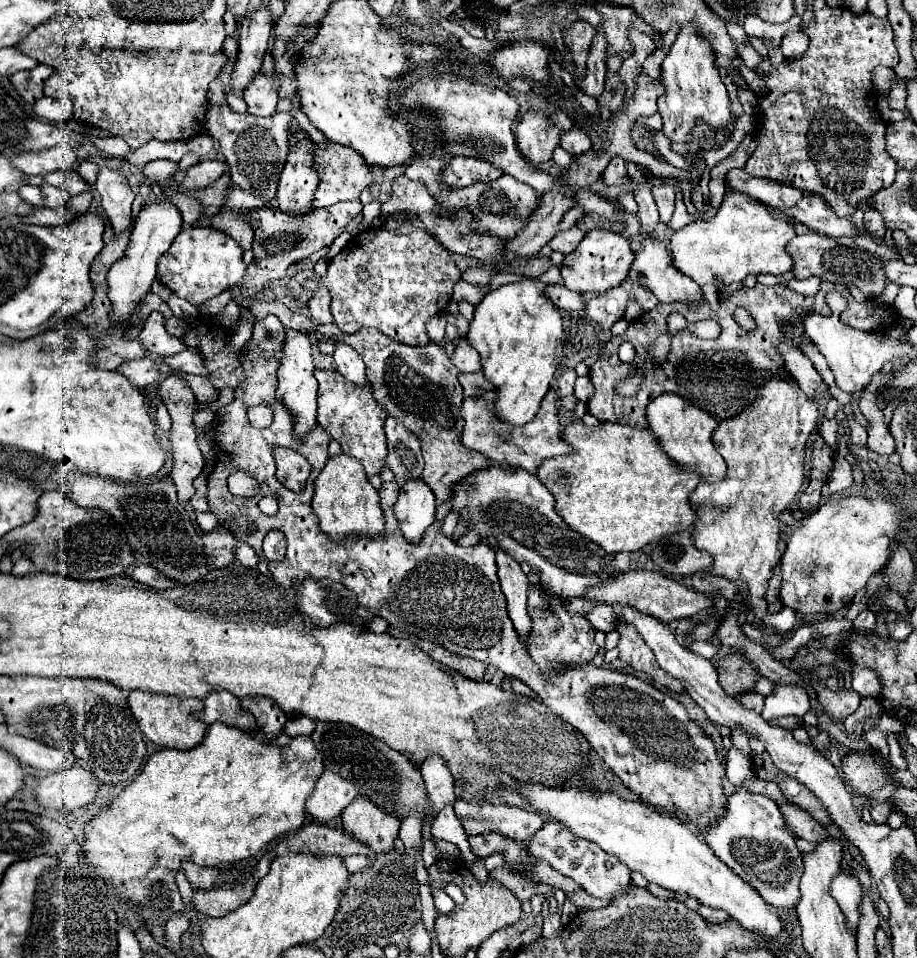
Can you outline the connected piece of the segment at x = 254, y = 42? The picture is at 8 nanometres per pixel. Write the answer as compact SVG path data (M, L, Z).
M262 3L258 11L252 11L242 19L240 35L238 35L240 51L232 73L234 93L242 93L244 87L256 75L256 71L262 67L270 31L272 31L272 11L266 3Z

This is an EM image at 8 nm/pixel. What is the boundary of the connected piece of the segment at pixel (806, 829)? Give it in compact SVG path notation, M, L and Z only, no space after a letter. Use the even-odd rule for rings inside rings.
M780 803L778 807L784 817L784 825L788 827L788 831L792 831L794 837L806 839L810 843L824 839L826 829L810 813L804 813L804 809L800 809L798 805L792 805L792 803Z

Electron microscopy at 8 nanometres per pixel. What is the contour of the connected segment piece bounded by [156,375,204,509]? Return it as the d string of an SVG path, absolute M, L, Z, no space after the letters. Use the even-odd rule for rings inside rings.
M172 375L168 379L164 379L156 393L164 399L164 405L172 417L172 429L170 429L170 439L172 439L172 451L174 451L174 467L172 467L172 481L178 489L178 501L182 505L186 505L190 509L190 499L194 497L196 489L192 485L192 481L200 475L202 467L204 467L204 457L202 457L202 451L198 449L198 443L196 443L196 433L194 433L193 427L193 415L194 415L194 405L196 403L195 395L188 387L186 379L180 377L180 375Z

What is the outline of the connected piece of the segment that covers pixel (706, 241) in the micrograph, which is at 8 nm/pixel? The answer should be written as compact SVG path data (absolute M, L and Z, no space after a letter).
M728 191L724 195L724 201L718 209L718 213L708 219L708 221L694 221L686 225L684 229L678 229L670 237L670 253L674 257L674 267L692 277L698 285L704 283L714 283L714 279L722 279L724 285L730 285L734 281L742 281L748 273L760 275L760 273L770 273L770 275L782 275L792 271L792 255L786 251L788 241L796 237L796 229L792 221L780 221L772 215L772 209L760 201L752 201L752 197L744 197L744 193Z

